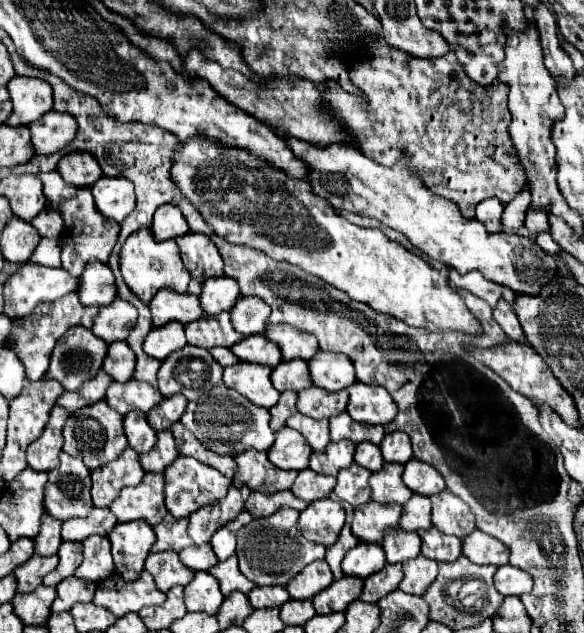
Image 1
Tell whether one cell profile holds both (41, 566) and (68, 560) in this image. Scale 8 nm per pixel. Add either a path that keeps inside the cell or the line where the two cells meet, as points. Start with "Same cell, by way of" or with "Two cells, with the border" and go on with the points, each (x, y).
Two cells, with the border (42, 585), (43, 578), (47, 574), (49, 574), (49, 572), (55, 570), (55, 568), (58, 566), (57, 555)

